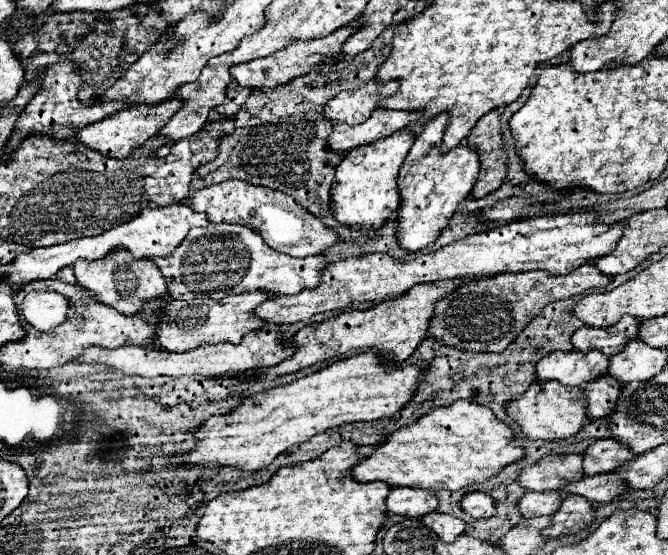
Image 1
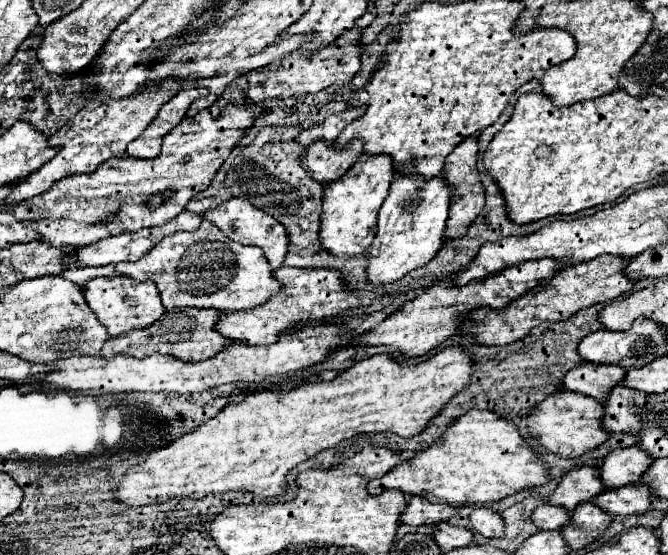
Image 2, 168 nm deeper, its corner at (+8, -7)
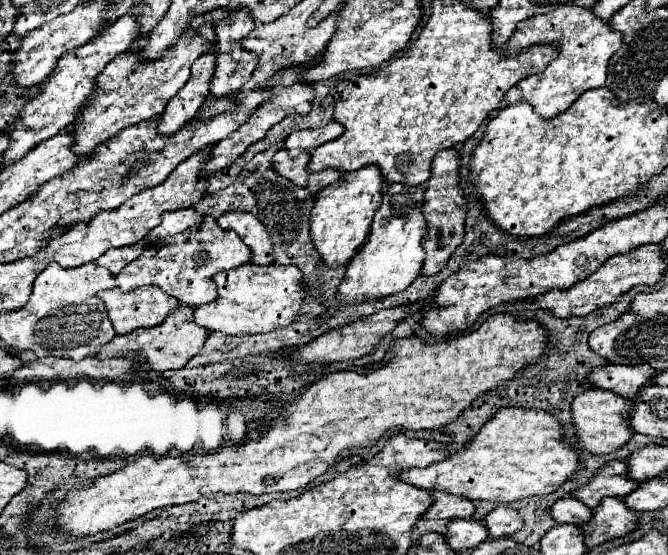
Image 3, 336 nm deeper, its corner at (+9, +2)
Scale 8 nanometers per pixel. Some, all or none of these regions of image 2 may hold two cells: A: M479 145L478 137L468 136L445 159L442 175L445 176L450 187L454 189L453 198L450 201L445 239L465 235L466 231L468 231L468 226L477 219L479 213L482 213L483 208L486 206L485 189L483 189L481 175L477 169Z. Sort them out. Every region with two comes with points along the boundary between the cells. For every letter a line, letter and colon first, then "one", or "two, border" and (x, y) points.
A: one

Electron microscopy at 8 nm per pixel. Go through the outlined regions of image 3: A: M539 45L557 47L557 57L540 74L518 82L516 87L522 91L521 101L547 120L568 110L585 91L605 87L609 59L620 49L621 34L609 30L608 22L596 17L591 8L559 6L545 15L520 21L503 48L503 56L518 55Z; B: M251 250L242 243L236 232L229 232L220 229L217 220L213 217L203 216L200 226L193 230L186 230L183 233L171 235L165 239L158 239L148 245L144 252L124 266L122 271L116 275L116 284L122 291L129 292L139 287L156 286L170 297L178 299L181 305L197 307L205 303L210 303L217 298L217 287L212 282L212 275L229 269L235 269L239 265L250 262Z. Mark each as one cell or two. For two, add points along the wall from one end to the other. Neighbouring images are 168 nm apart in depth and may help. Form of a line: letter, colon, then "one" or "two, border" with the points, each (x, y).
A: one
B: one

